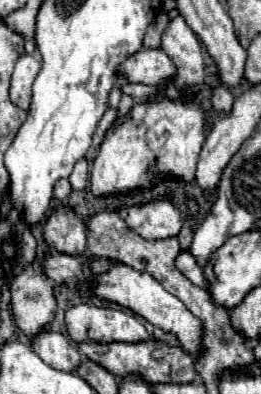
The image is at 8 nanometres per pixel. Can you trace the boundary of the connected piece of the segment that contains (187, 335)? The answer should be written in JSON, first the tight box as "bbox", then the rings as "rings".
{"bbox":[87,265,203,357],"rings":[[[117,265],[117,267],[109,269],[103,275],[95,275],[95,279],[97,279],[97,287],[87,287],[95,295],[99,295],[101,299],[119,303],[121,307],[131,309],[133,313],[141,315],[143,319],[147,319],[155,327],[161,327],[163,331],[173,333],[179,339],[181,347],[185,351],[189,351],[193,357],[197,357],[201,353],[201,349],[203,349],[201,347],[201,341],[203,341],[203,325],[201,325],[201,321],[175,295],[165,291],[161,287],[161,283],[155,281],[149,273],[135,271],[133,267],[127,267],[127,265]]]}

